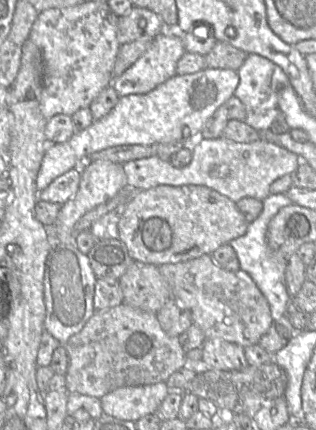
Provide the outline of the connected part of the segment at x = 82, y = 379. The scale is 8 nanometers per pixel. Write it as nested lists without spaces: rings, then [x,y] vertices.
[[[120,304],[105,311],[96,311],[83,329],[62,344],[69,356],[66,388],[97,398],[127,386],[144,386],[166,382],[188,361],[178,337],[168,335],[156,313]]]

